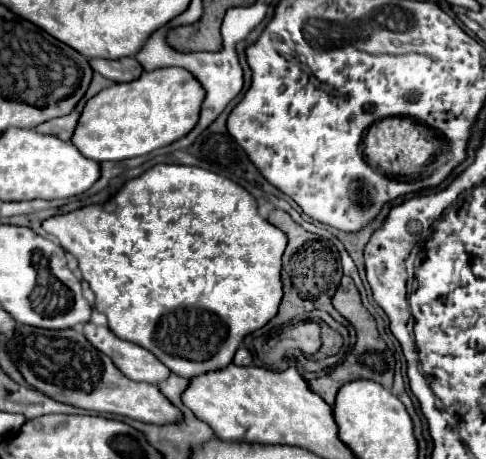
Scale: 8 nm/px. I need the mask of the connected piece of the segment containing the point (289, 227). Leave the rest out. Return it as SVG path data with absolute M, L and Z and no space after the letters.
M281 209L271 211L269 223L273 223L277 229L281 229L287 235L287 249L285 249L285 255L283 255L283 271L281 271L285 295L283 295L281 305L279 305L277 317L269 325L273 325L273 327L283 325L283 323L291 321L295 315L301 315L301 313L307 313L307 311L313 311L313 309L333 313L331 297L335 295L339 281L343 277L343 269L341 269L337 249L329 241L305 231L301 225L297 225Z

